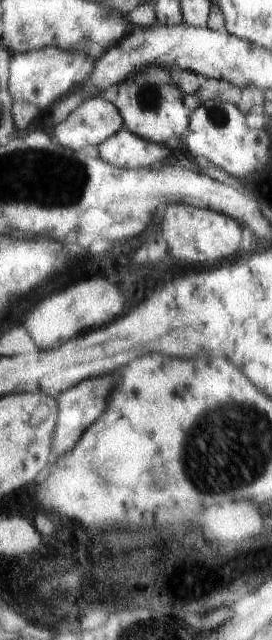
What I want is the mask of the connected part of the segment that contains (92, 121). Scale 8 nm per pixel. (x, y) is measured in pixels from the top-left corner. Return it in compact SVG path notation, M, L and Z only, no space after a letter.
M103 97L86 98L72 110L56 129L56 142L68 149L84 149L86 145L98 147L116 131L122 130L122 115L113 103Z

